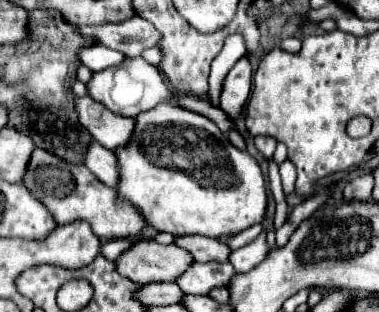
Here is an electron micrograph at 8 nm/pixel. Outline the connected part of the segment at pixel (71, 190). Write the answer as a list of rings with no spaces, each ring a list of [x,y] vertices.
[[[34,148],[22,184],[32,190],[32,196],[36,196],[36,200],[40,200],[48,212],[52,212],[52,218],[58,224],[86,220],[98,238],[112,240],[138,236],[146,224],[142,214],[132,204],[118,200],[116,190],[96,180],[96,176],[92,176],[84,164],[68,164],[66,160],[60,160],[60,156],[52,156],[40,148]]]

